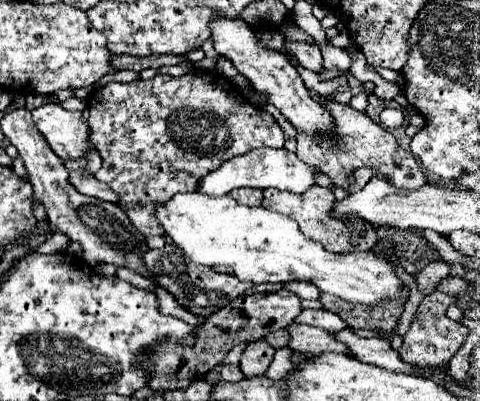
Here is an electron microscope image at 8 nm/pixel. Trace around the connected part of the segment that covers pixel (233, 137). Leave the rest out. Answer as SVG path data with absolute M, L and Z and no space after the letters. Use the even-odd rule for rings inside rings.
M189 72L177 78L157 74L151 80L139 80L131 84L109 82L87 98L87 106L91 138L99 156L103 158L103 166L97 170L95 178L105 182L121 196L121 210L143 236L165 236L165 232L157 230L157 220L153 220L153 208L157 208L161 200L169 200L169 196L177 192L195 192L201 176L207 176L225 160L241 156L253 148L283 148L285 144L285 136L277 120L267 110L251 104L219 72Z

